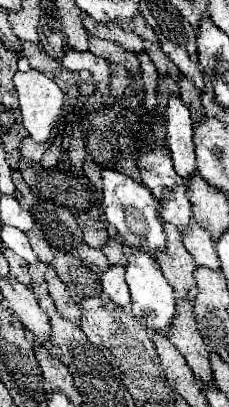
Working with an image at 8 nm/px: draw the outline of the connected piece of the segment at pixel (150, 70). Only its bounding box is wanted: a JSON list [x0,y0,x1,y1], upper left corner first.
[137,51,158,87]

